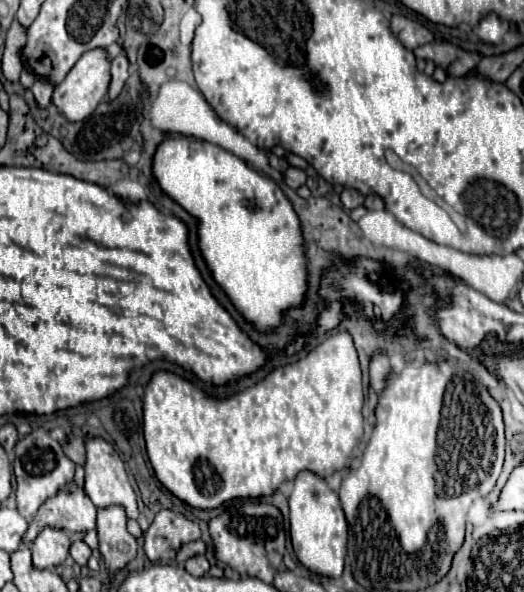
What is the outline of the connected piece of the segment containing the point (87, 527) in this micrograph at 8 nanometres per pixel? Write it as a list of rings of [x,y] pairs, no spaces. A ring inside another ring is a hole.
[[[71,481],[53,499],[49,499],[49,503],[41,505],[41,511],[37,511],[37,515],[29,523],[29,529],[25,531],[23,545],[33,541],[45,529],[45,525],[63,529],[67,533],[91,531],[95,529],[95,515],[97,507],[93,507],[85,491]]]

